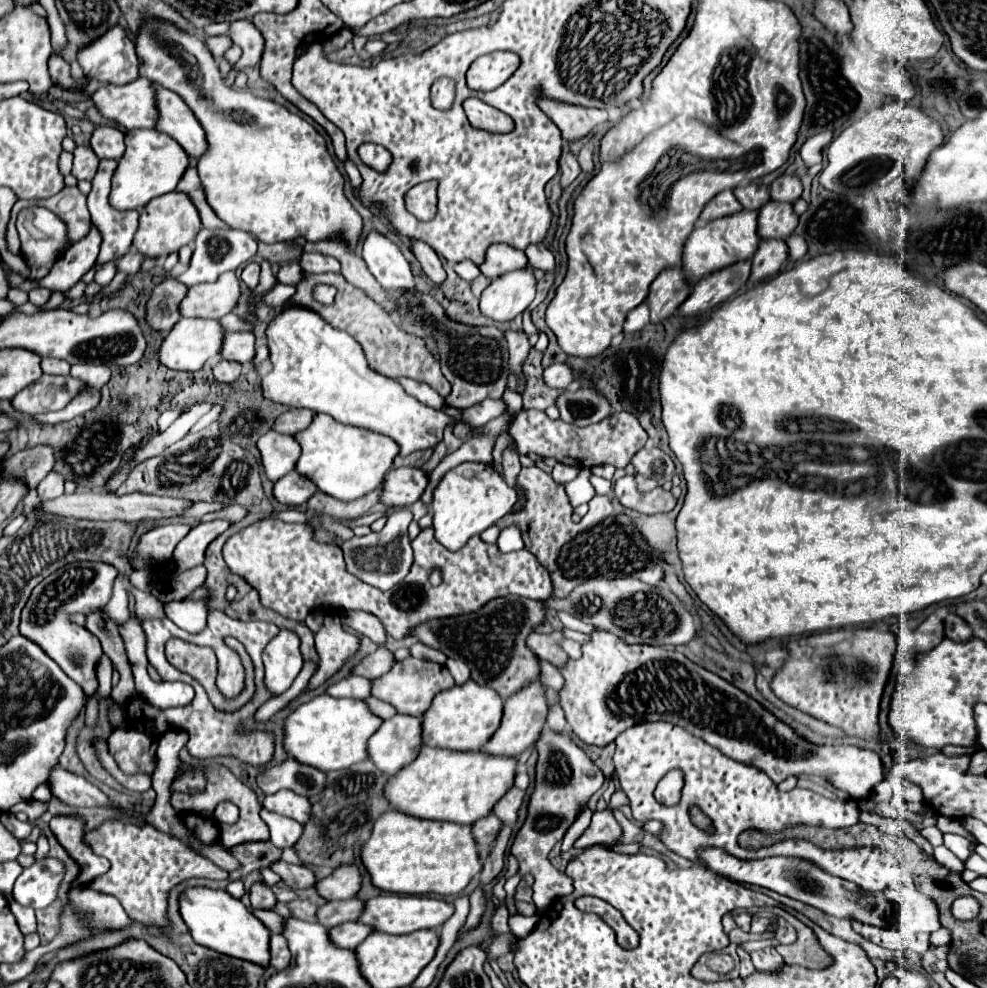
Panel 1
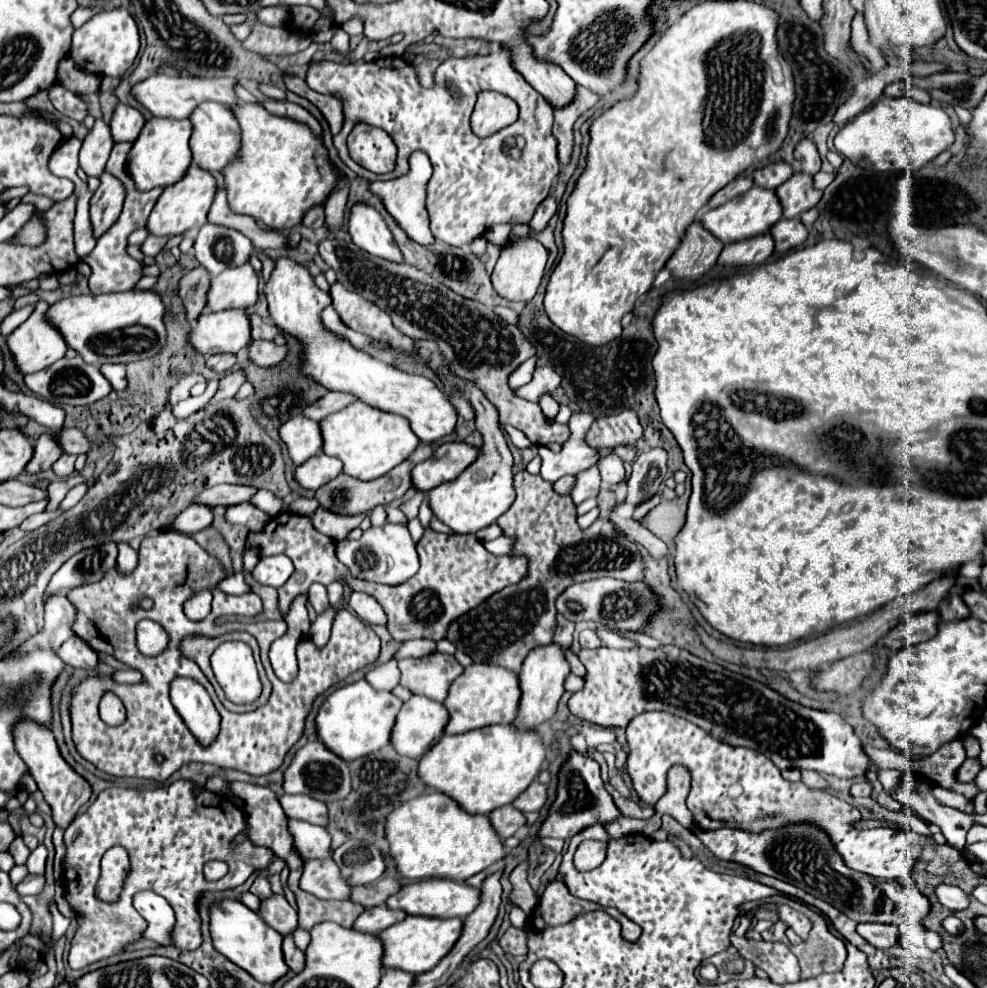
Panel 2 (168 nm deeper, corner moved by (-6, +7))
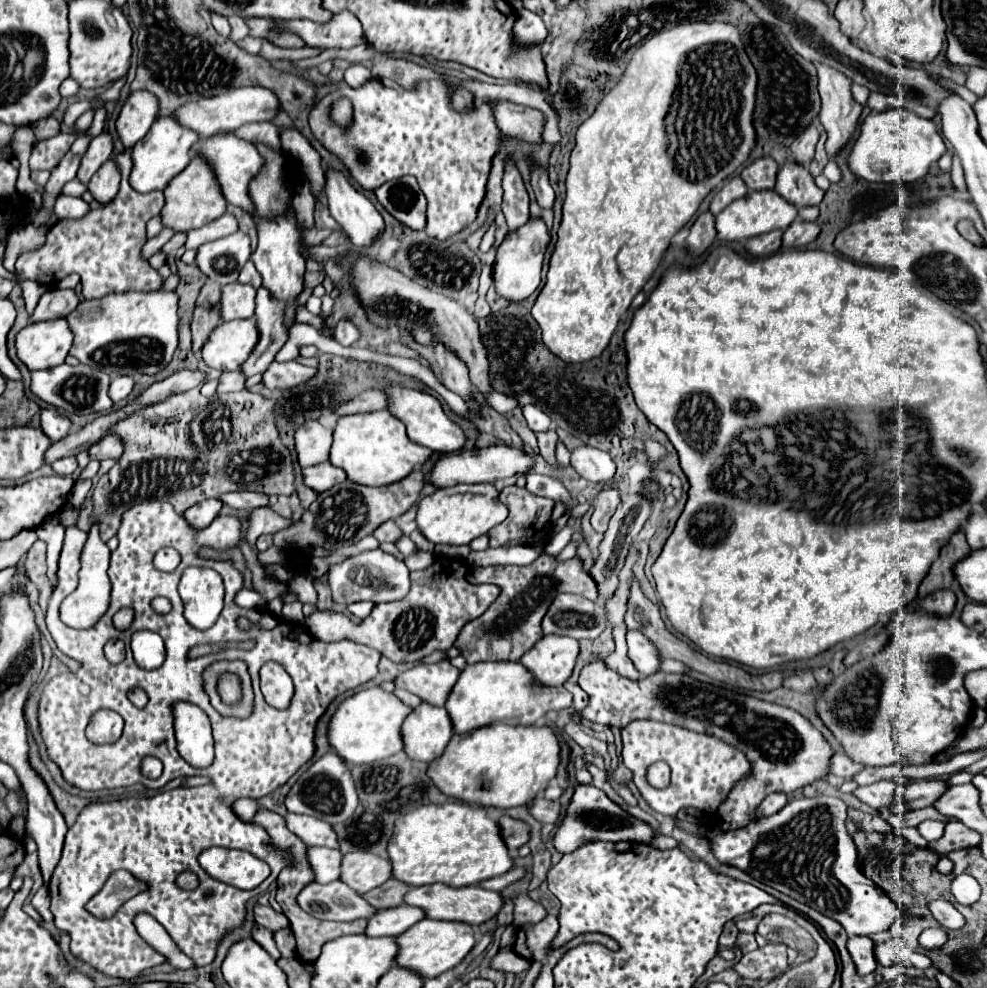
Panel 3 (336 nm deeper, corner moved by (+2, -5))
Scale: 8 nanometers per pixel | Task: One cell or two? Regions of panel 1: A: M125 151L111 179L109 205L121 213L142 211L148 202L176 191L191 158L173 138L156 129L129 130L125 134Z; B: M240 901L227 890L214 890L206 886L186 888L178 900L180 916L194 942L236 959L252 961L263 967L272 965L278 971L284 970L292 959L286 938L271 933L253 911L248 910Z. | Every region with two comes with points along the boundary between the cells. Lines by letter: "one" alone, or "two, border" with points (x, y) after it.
A: one
B: two, border (271, 933), (268, 941), (269, 964)

